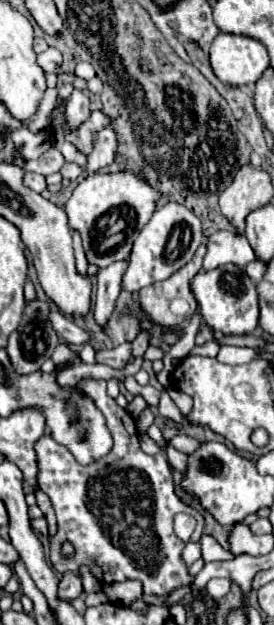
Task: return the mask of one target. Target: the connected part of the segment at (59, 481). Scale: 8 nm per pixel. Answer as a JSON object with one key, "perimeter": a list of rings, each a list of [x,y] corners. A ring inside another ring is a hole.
{"perimeter":[[[82,378],[76,388],[104,414],[106,426],[114,438],[114,448],[104,460],[82,466],[68,448],[58,444],[50,434],[44,434],[36,442],[38,488],[48,494],[58,518],[58,530],[48,538],[50,562],[60,574],[74,572],[76,576],[80,576],[80,568],[86,566],[102,584],[140,580],[146,596],[166,598],[178,588],[194,582],[188,564],[182,560],[184,542],[174,536],[172,530],[174,514],[186,512],[196,518],[198,524],[190,538],[192,542],[198,542],[202,536],[204,516],[178,498],[172,470],[164,454],[148,456],[140,450],[134,418],[106,394],[106,380]],[[64,540],[76,546],[76,564],[66,564],[64,558],[56,558],[56,544]]]}

